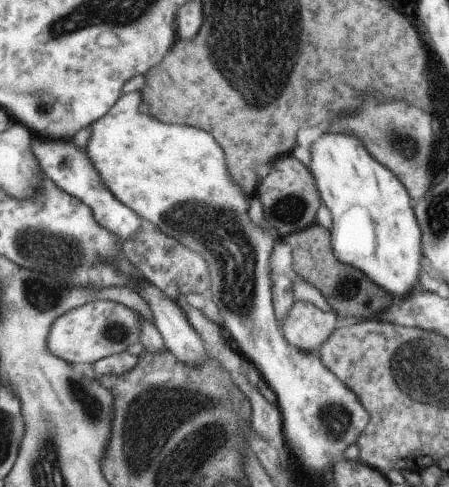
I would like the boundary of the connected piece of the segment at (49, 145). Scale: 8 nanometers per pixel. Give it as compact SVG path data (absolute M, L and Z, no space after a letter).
M33 135L33 151L35 151L41 167L45 169L45 173L61 189L67 189L71 195L81 197L85 203L89 203L93 207L94 216L100 225L104 225L107 229L115 232L123 244L124 241L132 238L141 229L141 216L130 207L127 207L122 201L119 201L107 189L107 185L103 185L103 177L95 169L95 163L87 155L87 151L77 147L73 141L45 139L45 137L39 137L39 135Z

